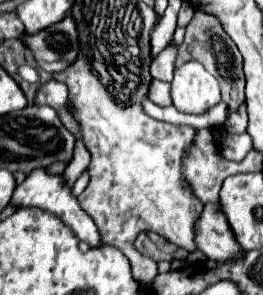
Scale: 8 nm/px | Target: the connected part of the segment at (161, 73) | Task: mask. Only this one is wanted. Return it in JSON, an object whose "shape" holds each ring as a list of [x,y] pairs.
{"shape":[[[167,46],[151,64],[151,76],[155,80],[163,80],[163,82],[171,82],[173,78],[173,64],[175,64],[175,54],[177,48]]]}

